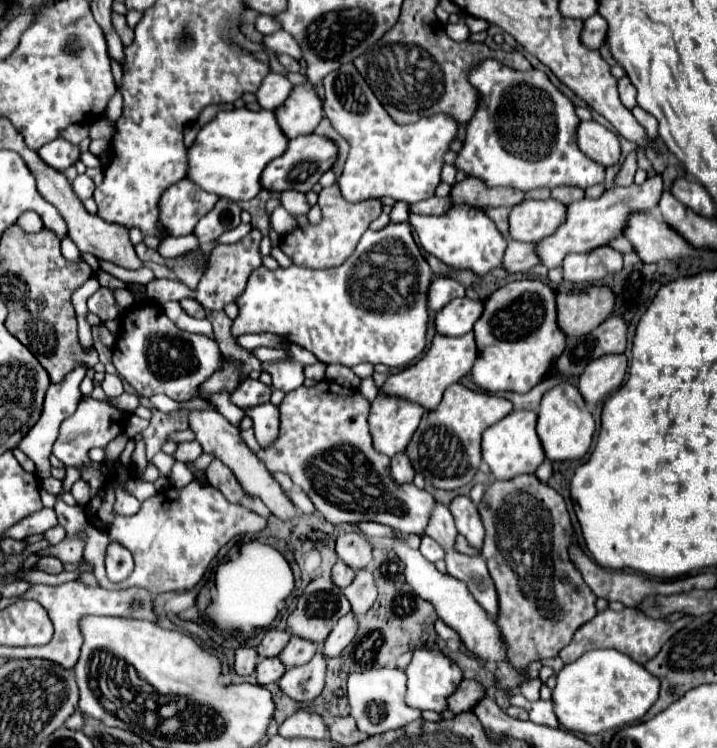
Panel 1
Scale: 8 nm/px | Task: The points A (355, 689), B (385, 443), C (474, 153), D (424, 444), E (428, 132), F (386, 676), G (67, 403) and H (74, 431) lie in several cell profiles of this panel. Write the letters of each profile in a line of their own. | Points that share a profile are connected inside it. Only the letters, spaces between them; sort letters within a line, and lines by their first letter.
A F
B
C
D
E
G
H

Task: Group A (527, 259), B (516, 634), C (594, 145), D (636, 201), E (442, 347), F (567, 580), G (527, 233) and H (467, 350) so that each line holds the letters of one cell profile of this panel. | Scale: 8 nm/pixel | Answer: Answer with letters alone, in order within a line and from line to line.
A
B F
C
D
E H
G

